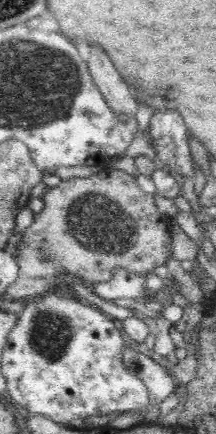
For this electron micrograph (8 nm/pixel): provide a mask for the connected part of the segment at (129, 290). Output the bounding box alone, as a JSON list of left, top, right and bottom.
[85,269,147,301]

